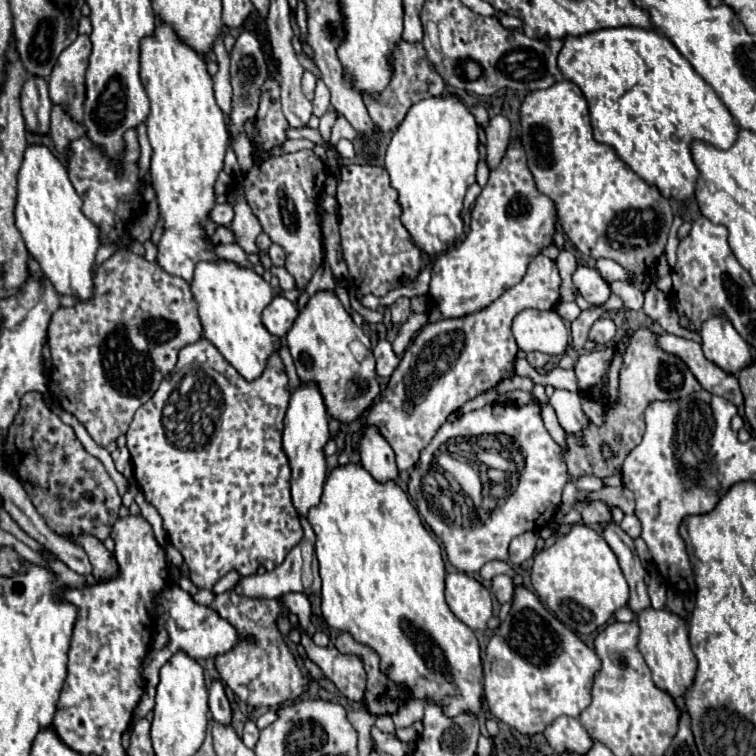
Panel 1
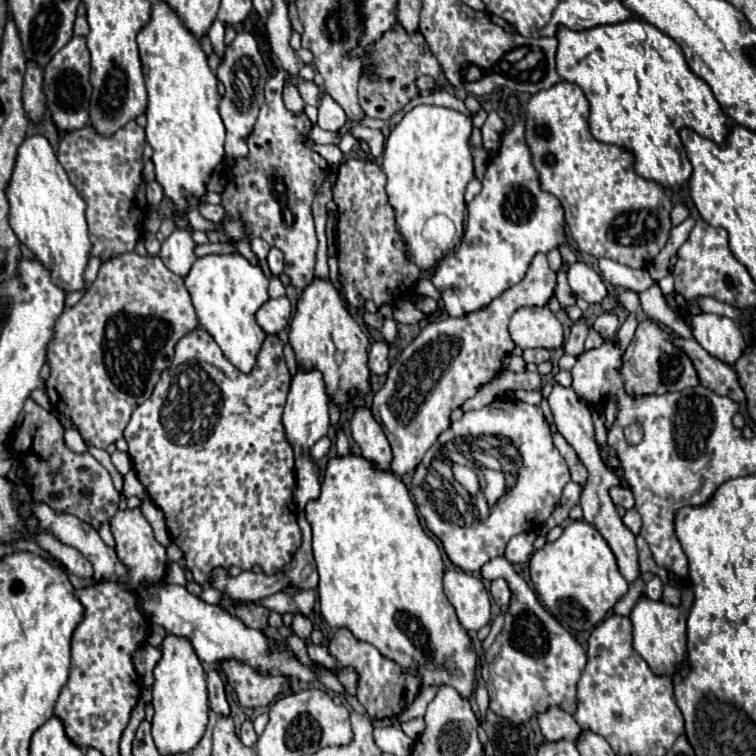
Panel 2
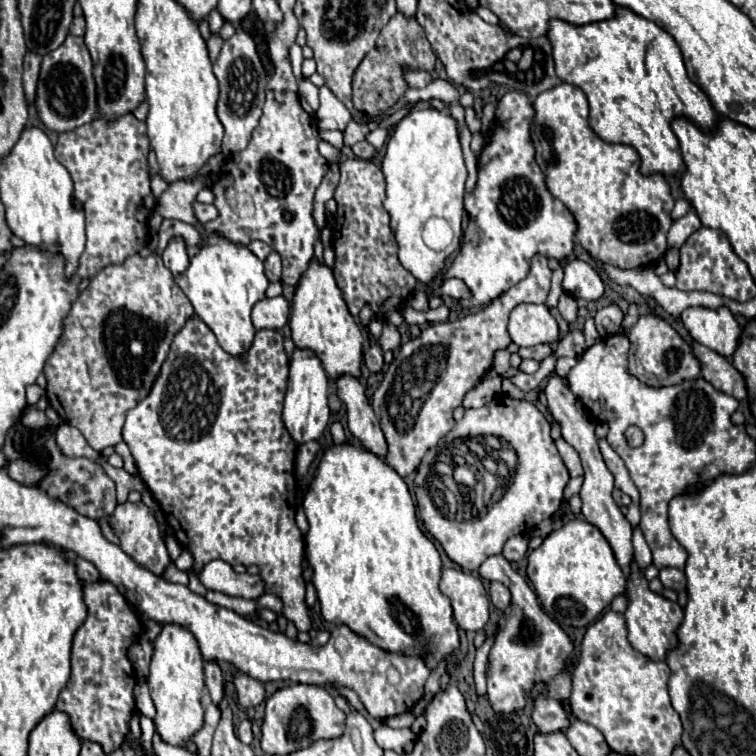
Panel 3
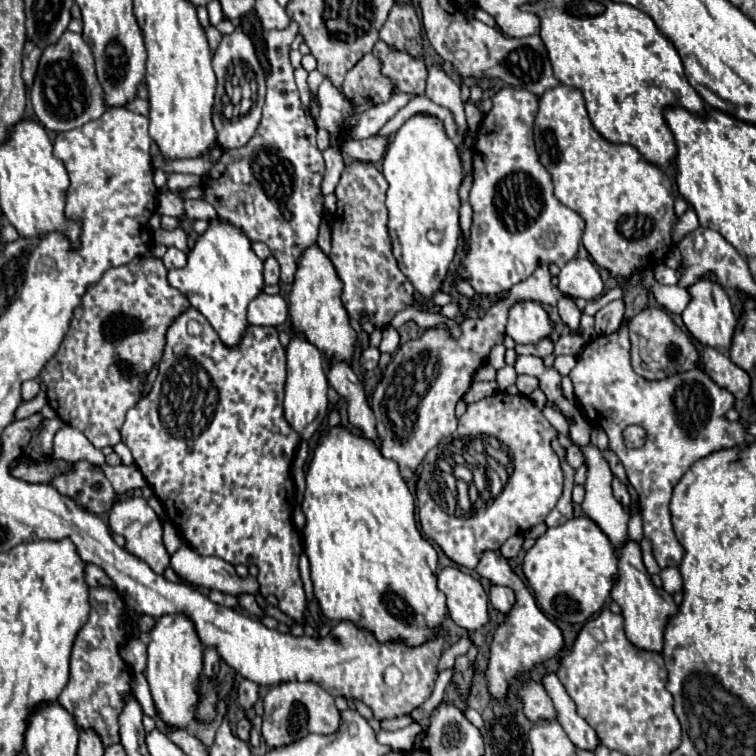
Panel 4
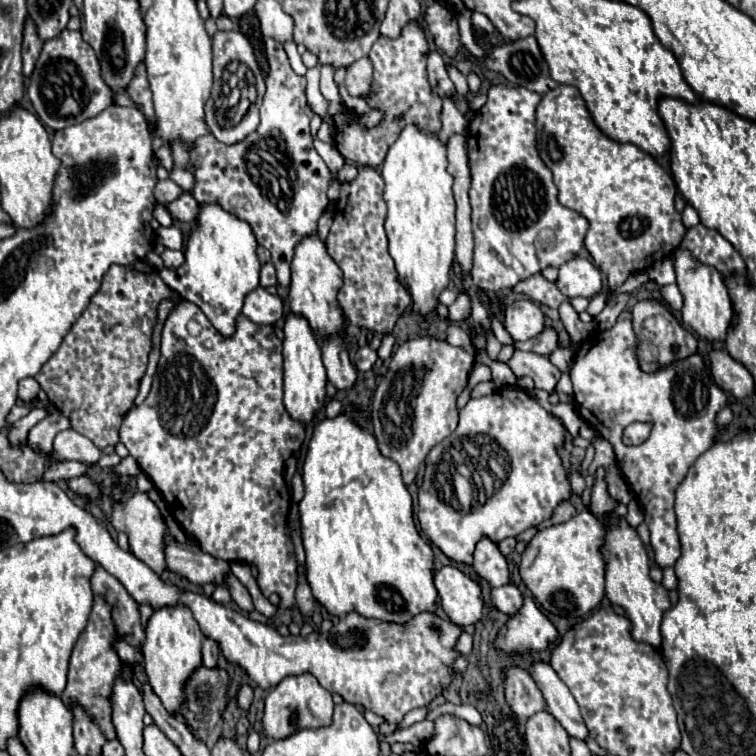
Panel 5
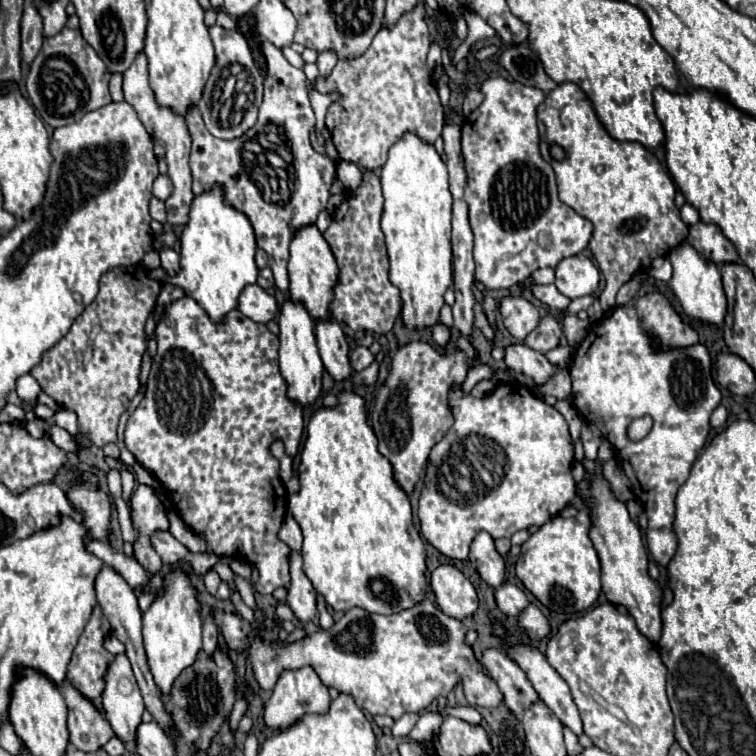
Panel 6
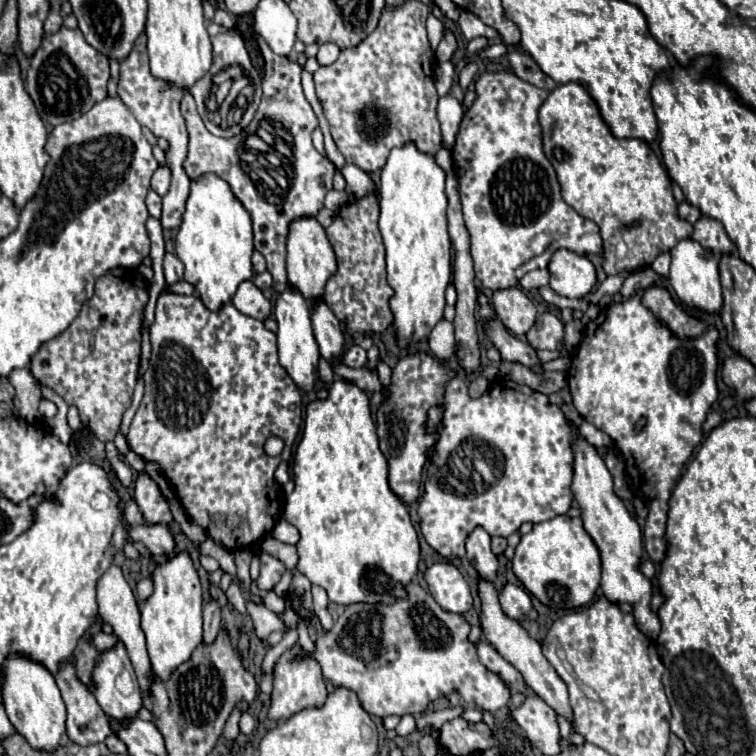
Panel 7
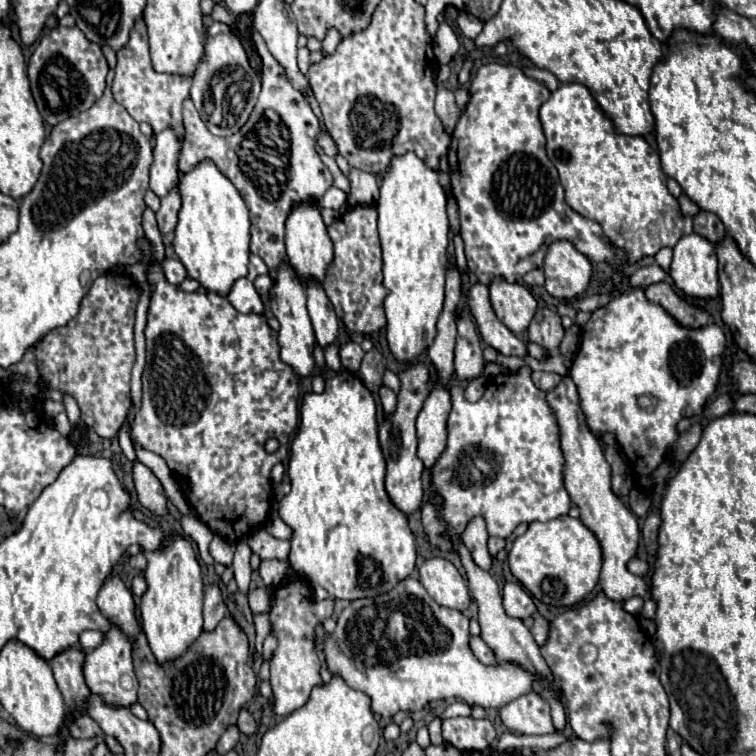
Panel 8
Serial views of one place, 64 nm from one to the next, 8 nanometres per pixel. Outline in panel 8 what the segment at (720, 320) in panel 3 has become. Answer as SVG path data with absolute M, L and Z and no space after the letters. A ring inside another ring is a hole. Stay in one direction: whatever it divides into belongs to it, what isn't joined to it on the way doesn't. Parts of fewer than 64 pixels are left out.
M682 236L674 246L674 260L668 270L674 286L692 298L716 298L718 284L718 258L714 246L702 236Z

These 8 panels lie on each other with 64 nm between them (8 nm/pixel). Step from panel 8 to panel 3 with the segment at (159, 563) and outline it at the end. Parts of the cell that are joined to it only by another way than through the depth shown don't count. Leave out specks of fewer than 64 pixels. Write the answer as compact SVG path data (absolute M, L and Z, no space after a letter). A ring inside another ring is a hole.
M172 624L162 626L160 636L154 640L154 656L150 662L148 686L156 706L156 734L166 744L186 748L186 744L192 742L196 732L204 726L204 660L200 656L194 636L188 630Z

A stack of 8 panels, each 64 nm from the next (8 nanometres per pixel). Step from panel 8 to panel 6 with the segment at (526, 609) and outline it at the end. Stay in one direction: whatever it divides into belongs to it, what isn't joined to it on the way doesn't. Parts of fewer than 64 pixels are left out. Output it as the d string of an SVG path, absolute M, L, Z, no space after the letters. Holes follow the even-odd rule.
M504 582L500 588L496 588L494 598L496 598L498 608L500 608L506 616L512 616L512 618L516 618L516 616L528 606L526 594L524 594L518 586L514 586L514 584L510 584L510 582Z

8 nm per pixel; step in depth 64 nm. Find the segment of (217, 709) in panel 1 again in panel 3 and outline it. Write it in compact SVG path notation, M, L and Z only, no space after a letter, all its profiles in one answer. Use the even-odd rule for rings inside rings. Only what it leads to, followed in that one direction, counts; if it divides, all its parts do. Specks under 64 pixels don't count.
M206 662L204 672L206 672L206 688L210 692L210 698L216 706L220 706L220 702L224 698L224 682L222 682L220 668L216 662Z

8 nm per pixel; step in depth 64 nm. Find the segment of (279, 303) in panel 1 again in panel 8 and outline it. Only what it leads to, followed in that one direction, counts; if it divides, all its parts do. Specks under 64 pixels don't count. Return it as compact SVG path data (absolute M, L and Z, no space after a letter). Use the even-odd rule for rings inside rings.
M248 278L236 280L228 300L242 314L264 314L264 302Z

